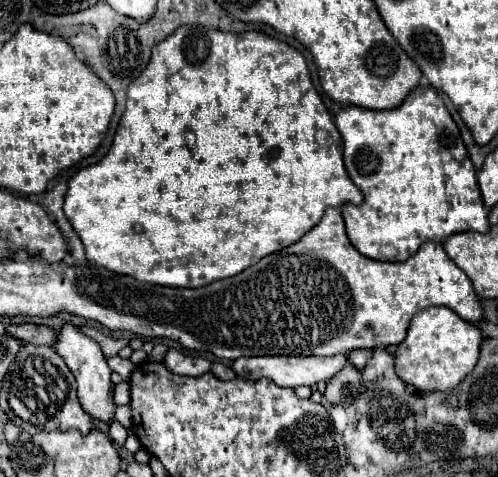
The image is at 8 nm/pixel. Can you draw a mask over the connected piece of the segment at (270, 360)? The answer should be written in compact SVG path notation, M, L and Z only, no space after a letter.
M344 354L336 356L240 356L232 362L232 370L236 376L256 382L260 378L270 378L274 384L284 388L296 388L296 386L312 386L320 380L328 380L332 374L336 374L346 364Z

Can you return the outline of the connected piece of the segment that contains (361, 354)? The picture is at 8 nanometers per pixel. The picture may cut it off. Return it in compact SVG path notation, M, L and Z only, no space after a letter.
M352 350L346 354L348 356L348 362L354 366L354 368L362 368L368 360L368 356L372 356L370 350Z

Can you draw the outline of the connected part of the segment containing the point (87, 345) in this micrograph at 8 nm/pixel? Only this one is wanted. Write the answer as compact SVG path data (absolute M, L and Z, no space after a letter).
M64 324L62 330L58 332L58 344L54 348L56 348L56 352L60 352L60 356L64 356L64 362L68 364L68 368L72 370L72 374L78 380L78 398L80 398L84 412L88 412L88 416L92 416L94 420L110 424L114 420L114 410L116 410L116 404L114 404L112 392L110 392L112 370L108 368L100 346L92 338L84 336L72 324Z

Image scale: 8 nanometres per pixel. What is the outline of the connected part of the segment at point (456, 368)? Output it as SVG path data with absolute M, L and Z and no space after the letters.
M430 306L414 316L408 336L396 348L394 368L400 380L412 384L420 392L448 392L454 390L462 378L472 372L478 362L482 334L480 328L462 320L446 306Z

